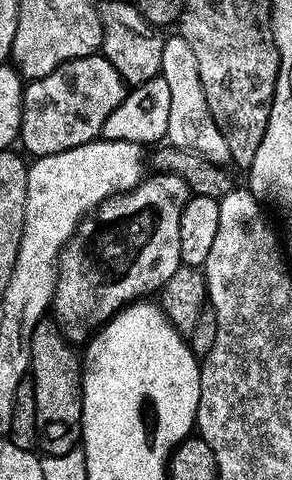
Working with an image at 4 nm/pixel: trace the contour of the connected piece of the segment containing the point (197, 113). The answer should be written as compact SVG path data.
M183 37L169 38L165 42L162 53L162 78L166 81L166 85L170 85L170 129L167 142L171 146L187 148L189 151L196 152L212 163L231 164L230 145L226 145L226 137L222 137L222 133L210 113L210 105L206 101L206 89L202 89L202 73L198 73L198 61L194 58L194 49L190 49L190 45Z

